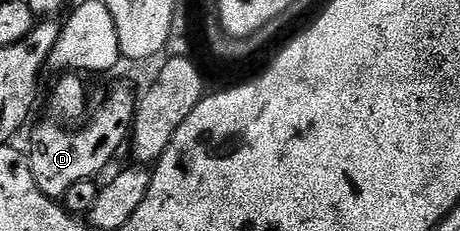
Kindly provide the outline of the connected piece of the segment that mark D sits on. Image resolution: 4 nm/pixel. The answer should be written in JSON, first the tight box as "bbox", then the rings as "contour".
{"bbox":[29,86,137,200],"contour":[[[115,86],[108,92],[107,99],[100,104],[99,111],[90,115],[91,126],[84,130],[64,128],[54,121],[41,123],[31,134],[31,150],[29,149],[33,180],[37,180],[37,188],[41,188],[45,196],[62,200],[65,192],[73,188],[73,184],[86,178],[98,179],[98,174],[114,160],[115,153],[122,146],[124,149],[133,130],[136,105],[137,94],[127,86]]]}

